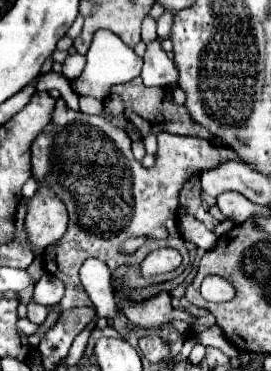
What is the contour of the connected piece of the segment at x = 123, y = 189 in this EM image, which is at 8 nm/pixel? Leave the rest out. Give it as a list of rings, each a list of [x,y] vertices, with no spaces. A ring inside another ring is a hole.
[[[111,94],[105,100],[105,108],[103,114],[83,114],[83,112],[75,112],[69,106],[55,106],[53,110],[53,118],[51,118],[51,130],[49,132],[39,132],[39,136],[35,138],[35,142],[31,144],[31,164],[33,164],[33,178],[39,184],[47,184],[53,194],[67,206],[69,212],[69,230],[65,232],[65,236],[57,242],[55,248],[45,250],[45,262],[49,266],[49,262],[53,266],[57,266],[57,270],[47,270],[49,274],[57,276],[63,284],[65,284],[65,296],[59,302],[61,310],[73,308],[73,306],[87,306],[91,304],[87,292],[83,290],[81,282],[79,282],[79,268],[87,258],[99,258],[103,260],[111,270],[115,270],[121,264],[131,264],[131,272],[125,278],[125,284],[121,290],[127,288],[137,288],[137,286],[151,286],[172,280],[180,275],[185,266],[189,264],[189,251],[183,244],[183,238],[179,236],[177,230],[177,208],[179,208],[179,190],[185,184],[185,180],[197,172],[197,170],[205,170],[205,168],[215,168],[219,164],[219,152],[217,148],[207,142],[205,138],[172,135],[168,132],[160,132],[157,134],[158,158],[155,165],[150,168],[143,168],[133,152],[131,152],[131,138],[129,134],[115,126],[111,122],[111,118],[121,116],[125,110],[123,106],[123,98],[119,98],[119,94]],[[133,236],[149,236],[153,238],[151,244],[145,246],[145,250],[137,250],[135,254],[125,254],[121,252],[121,246],[125,240],[133,238]],[[149,248],[175,248],[179,250],[182,256],[180,266],[166,274],[157,275],[150,278],[149,282],[139,275],[139,264],[143,262],[145,254]]]

